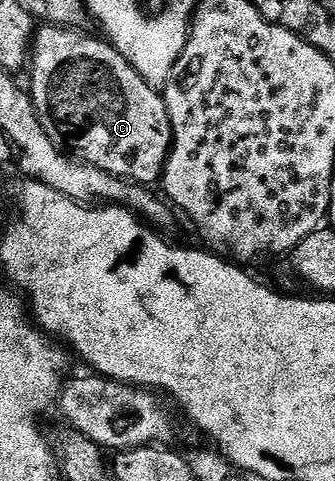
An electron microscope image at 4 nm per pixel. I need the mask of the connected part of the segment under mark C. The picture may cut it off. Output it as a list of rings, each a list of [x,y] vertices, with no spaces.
[[[43,25],[41,29],[35,33],[32,39],[32,63],[28,68],[30,74],[30,86],[28,85],[28,93],[30,101],[34,104],[34,111],[40,120],[40,124],[44,128],[44,132],[51,140],[56,143],[65,153],[73,156],[77,161],[85,162],[88,166],[95,166],[104,172],[108,172],[112,176],[129,180],[135,184],[151,184],[157,183],[164,173],[166,161],[170,156],[170,150],[174,141],[174,129],[170,126],[170,117],[166,111],[166,100],[161,93],[158,94],[145,82],[147,80],[141,73],[134,70],[132,64],[122,58],[117,48],[112,46],[110,42],[103,40],[101,37],[89,38],[89,33],[75,32],[72,30],[63,30],[60,26]]]

